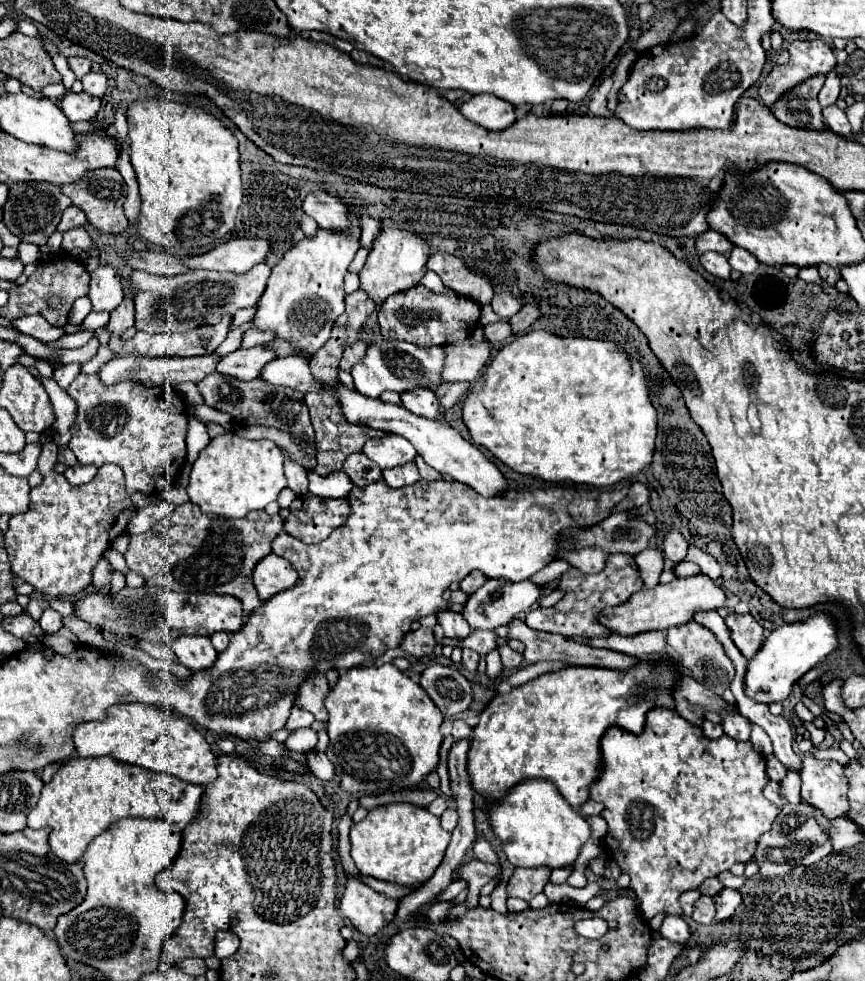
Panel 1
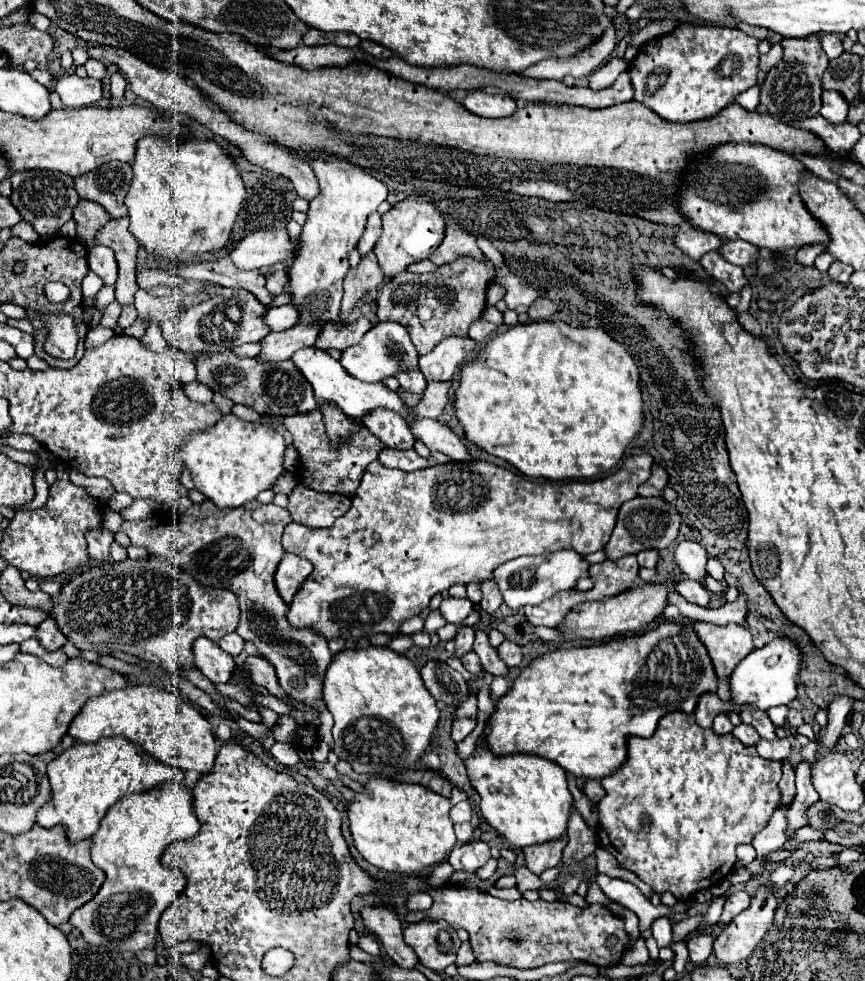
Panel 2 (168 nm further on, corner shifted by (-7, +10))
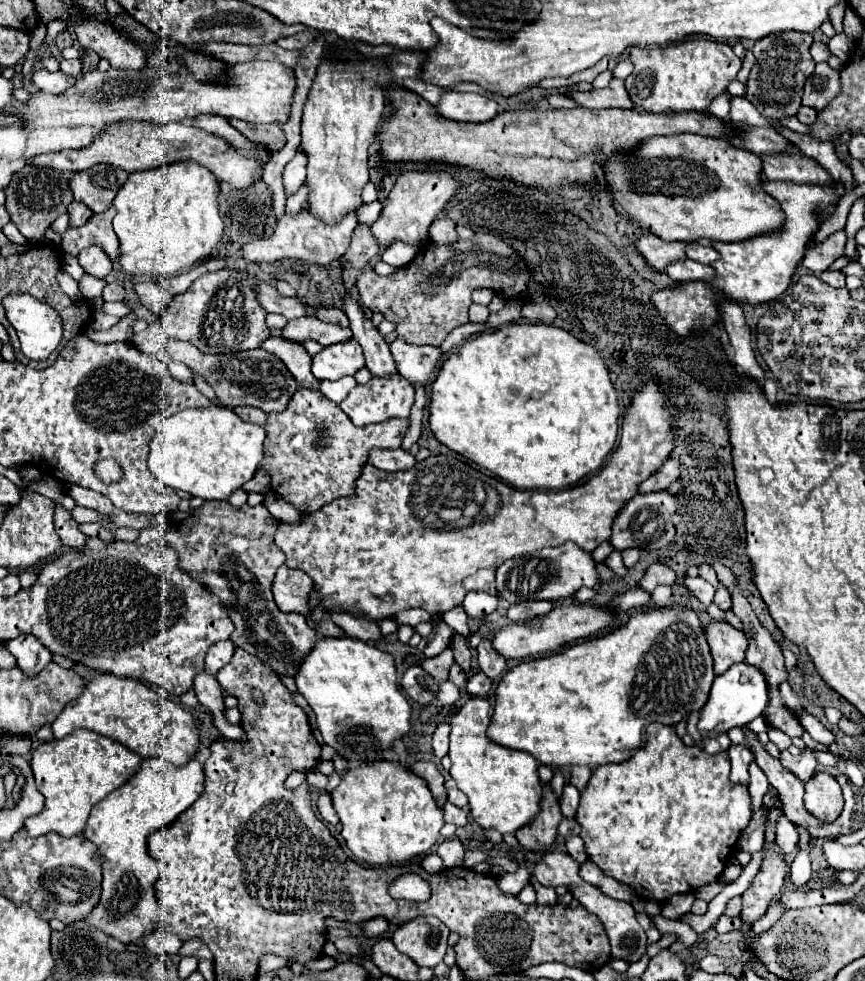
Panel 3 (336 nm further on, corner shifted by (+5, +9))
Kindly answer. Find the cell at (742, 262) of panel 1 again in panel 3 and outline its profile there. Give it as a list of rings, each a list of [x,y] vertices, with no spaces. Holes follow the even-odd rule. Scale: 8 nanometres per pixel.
[[[691,242],[689,246],[687,246],[687,256],[691,258],[691,260],[697,260],[697,262],[701,262],[701,264],[713,264],[715,260],[719,260],[719,252],[715,250],[715,248],[711,248],[711,246],[699,246],[697,242]]]

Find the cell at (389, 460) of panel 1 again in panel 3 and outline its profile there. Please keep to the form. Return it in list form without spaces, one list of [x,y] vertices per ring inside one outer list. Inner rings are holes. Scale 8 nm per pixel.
[[[391,376],[391,378],[373,378],[365,386],[357,386],[343,402],[341,410],[351,418],[355,426],[369,426],[377,422],[385,422],[389,418],[407,418],[410,415],[411,406],[415,402],[415,390],[413,386],[403,379],[403,376]]]

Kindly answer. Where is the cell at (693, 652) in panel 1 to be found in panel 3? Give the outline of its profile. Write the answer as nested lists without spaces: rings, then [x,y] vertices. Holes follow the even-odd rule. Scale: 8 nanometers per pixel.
[[[711,622],[705,628],[707,644],[711,648],[713,656],[713,666],[715,674],[723,674],[729,666],[745,660],[745,650],[747,650],[747,638],[741,630],[733,628],[729,622]]]

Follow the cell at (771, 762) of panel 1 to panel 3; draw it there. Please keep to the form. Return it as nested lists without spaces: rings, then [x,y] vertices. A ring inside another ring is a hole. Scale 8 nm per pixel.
[[[761,806],[761,808],[753,814],[749,826],[741,832],[741,838],[739,838],[739,844],[737,844],[739,850],[745,850],[745,852],[749,852],[749,854],[755,854],[755,852],[759,852],[759,850],[763,848],[767,812],[769,812],[769,808]]]

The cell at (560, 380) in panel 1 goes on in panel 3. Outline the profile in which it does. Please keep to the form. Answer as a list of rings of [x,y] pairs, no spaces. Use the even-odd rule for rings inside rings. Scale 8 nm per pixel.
[[[507,324],[493,332],[483,332],[483,334],[475,336],[473,340],[467,340],[455,354],[451,354],[443,362],[435,382],[431,384],[429,412],[431,412],[429,426],[439,442],[443,442],[447,448],[459,452],[461,456],[469,458],[471,462],[491,470],[493,474],[497,474],[499,478],[503,478],[505,482],[509,482],[511,486],[521,488],[521,490],[539,490],[539,488],[561,490],[561,488],[567,488],[567,486],[579,482],[587,474],[597,472],[601,468],[603,460],[607,458],[607,454],[615,446],[615,438],[617,438],[617,430],[619,430],[619,416],[621,416],[621,410],[617,404],[617,392],[615,392],[613,382],[609,380],[609,366],[605,364],[605,358],[601,356],[601,352],[595,346],[573,338],[567,330],[551,326],[551,324]]]

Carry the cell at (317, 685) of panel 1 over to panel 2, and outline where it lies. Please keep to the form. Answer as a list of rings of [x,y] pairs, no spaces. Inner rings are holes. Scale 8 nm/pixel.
[[[207,501],[179,513],[177,519],[163,519],[159,513],[143,521],[125,521],[121,531],[127,533],[133,545],[147,547],[151,555],[167,559],[175,567],[187,571],[201,585],[233,591],[241,609],[237,633],[245,641],[251,641],[259,655],[275,667],[279,685],[293,699],[311,703],[315,709],[323,711],[323,675],[331,661],[327,639],[309,627],[295,629],[287,621],[289,605],[281,599],[273,579],[283,557],[281,535],[289,523],[291,515],[273,503],[263,505],[259,501],[251,501],[243,507],[223,511],[215,507],[215,503]]]

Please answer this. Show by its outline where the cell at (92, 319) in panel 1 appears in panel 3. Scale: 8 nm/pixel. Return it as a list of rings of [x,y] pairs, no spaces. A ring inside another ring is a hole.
[[[85,274],[81,280],[79,280],[79,290],[83,292],[83,296],[87,298],[87,300],[91,300],[91,298],[97,298],[97,296],[101,296],[101,290],[105,288],[105,280],[99,280],[99,278],[95,278],[95,276],[89,276],[89,274]]]

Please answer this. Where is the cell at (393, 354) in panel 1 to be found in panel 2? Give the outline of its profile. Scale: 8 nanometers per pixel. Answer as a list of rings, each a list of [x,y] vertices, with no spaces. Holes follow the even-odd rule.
[[[379,321],[373,329],[369,329],[359,345],[349,347],[343,351],[339,363],[343,369],[359,381],[383,381],[393,377],[397,371],[405,371],[417,367],[417,351],[407,335],[407,329],[395,321]]]

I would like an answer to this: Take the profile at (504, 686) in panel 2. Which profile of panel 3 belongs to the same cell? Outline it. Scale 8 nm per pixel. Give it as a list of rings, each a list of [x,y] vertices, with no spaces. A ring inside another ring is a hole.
[[[469,698],[467,704],[463,704],[457,712],[457,716],[451,722],[451,746],[449,746],[449,756],[453,760],[451,766],[451,778],[457,782],[457,788],[467,794],[469,798],[469,808],[471,808],[471,818],[483,828],[483,830],[497,830],[501,834],[515,834],[519,828],[527,826],[535,816],[539,816],[539,804],[541,804],[541,794],[543,794],[543,784],[539,778],[539,762],[521,750],[509,750],[503,748],[495,742],[491,742],[485,734],[487,726],[491,720],[491,706],[485,698]]]

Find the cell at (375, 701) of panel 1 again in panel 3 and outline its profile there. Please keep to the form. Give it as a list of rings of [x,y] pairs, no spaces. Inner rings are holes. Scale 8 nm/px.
[[[325,638],[319,640],[311,654],[301,662],[299,672],[295,674],[297,690],[307,700],[307,704],[317,714],[317,726],[325,744],[335,748],[335,752],[353,762],[353,764],[369,764],[383,758],[383,750],[391,750],[393,742],[403,738],[411,730],[411,714],[413,708],[397,684],[395,660],[391,654],[377,650],[357,638]]]

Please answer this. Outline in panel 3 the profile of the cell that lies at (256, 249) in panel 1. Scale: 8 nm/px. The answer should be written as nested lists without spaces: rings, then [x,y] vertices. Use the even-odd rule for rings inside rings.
[[[301,210],[297,216],[281,216],[273,236],[257,238],[253,242],[243,244],[241,254],[247,262],[255,262],[255,264],[257,262],[269,262],[271,264],[277,260],[293,258],[293,260],[301,260],[301,262],[309,262],[309,264],[317,264],[317,266],[327,266],[345,254],[345,250],[349,248],[351,232],[355,230],[355,226],[357,226],[355,212],[349,212],[335,226],[325,226],[321,220],[313,218],[307,210]]]

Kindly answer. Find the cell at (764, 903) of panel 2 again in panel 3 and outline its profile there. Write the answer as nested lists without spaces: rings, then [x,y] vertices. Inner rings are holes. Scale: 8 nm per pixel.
[[[771,846],[763,858],[763,864],[757,872],[757,876],[753,878],[751,886],[743,892],[743,910],[741,910],[741,918],[747,924],[757,922],[759,918],[763,918],[763,914],[767,912],[771,900],[775,896],[779,896],[781,888],[783,888],[783,880],[787,874],[787,864],[785,858],[779,856],[779,848]]]

